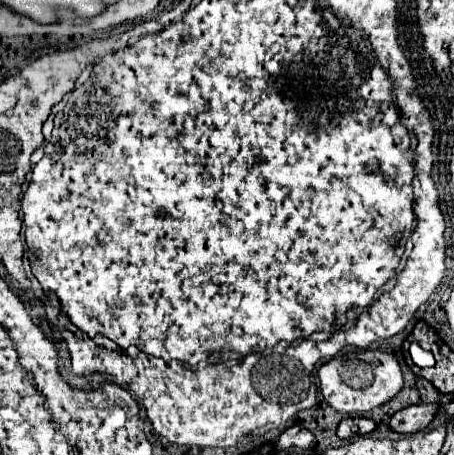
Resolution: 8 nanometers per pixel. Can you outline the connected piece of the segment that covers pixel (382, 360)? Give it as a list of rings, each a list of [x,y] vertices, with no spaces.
[[[354,351],[334,357],[318,369],[320,391],[324,401],[342,415],[368,413],[390,401],[402,387],[402,371],[394,355],[384,351]]]

